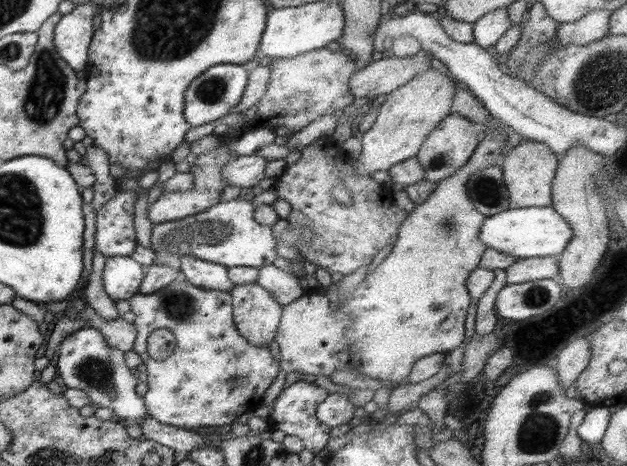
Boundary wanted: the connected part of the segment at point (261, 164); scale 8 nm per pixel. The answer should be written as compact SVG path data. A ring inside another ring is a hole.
M259 155L236 156L228 162L220 172L220 177L226 181L226 186L240 186L240 188L252 188L264 178L266 158Z

